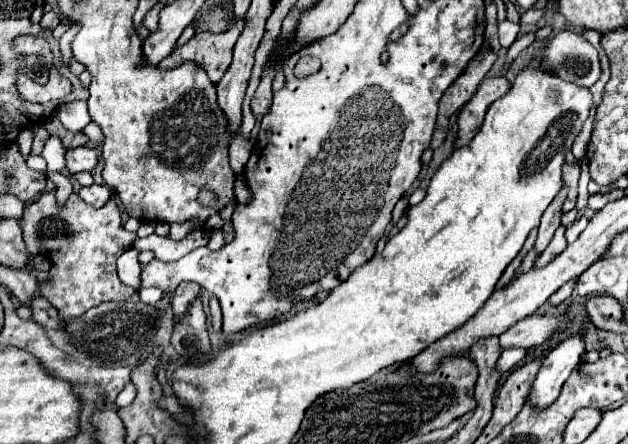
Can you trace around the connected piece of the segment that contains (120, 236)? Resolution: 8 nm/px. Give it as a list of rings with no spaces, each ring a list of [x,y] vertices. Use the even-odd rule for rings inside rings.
[[[55,190],[51,192],[43,192],[35,202],[25,206],[25,214],[19,220],[21,228],[23,228],[23,238],[27,244],[27,250],[31,254],[37,254],[37,246],[43,244],[49,252],[49,260],[51,260],[51,276],[53,280],[47,284],[41,284],[41,294],[59,310],[61,318],[69,320],[69,318],[79,318],[81,314],[85,314],[89,308],[101,304],[101,302],[125,302],[125,300],[139,300],[137,290],[125,286],[119,276],[117,276],[117,258],[131,248],[131,242],[135,238],[135,234],[127,232],[121,224],[121,216],[119,216],[119,208],[113,200],[109,200],[103,208],[93,208],[87,206],[77,194],[71,194],[71,198],[67,200],[65,206],[59,206],[55,200]]]

